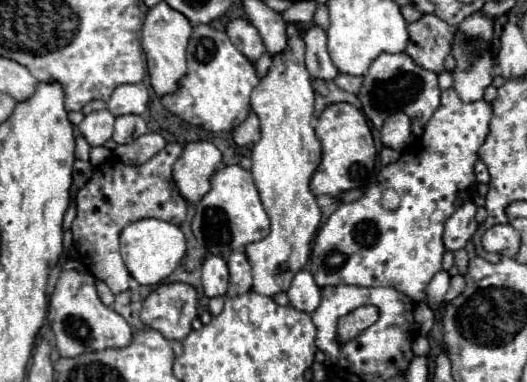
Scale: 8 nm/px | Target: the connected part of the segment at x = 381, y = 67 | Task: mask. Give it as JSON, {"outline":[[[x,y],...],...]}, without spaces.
{"outline":[[[383,53],[375,59],[375,63],[371,63],[367,75],[363,75],[359,101],[363,113],[371,119],[375,129],[381,127],[383,121],[395,111],[403,111],[413,123],[415,137],[419,137],[425,125],[429,123],[431,115],[439,107],[439,95],[441,89],[437,85],[437,75],[433,71],[419,67],[407,53]]]}

